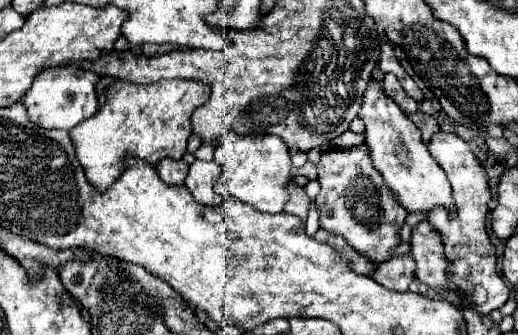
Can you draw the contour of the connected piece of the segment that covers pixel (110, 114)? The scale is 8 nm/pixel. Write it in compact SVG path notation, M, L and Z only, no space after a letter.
M192 79L158 81L150 85L114 83L106 91L106 103L86 121L70 131L78 161L86 171L88 181L96 189L106 189L124 169L124 155L136 155L156 165L162 157L182 159L186 143L192 133L190 117L194 109L204 105L210 97L210 85Z

